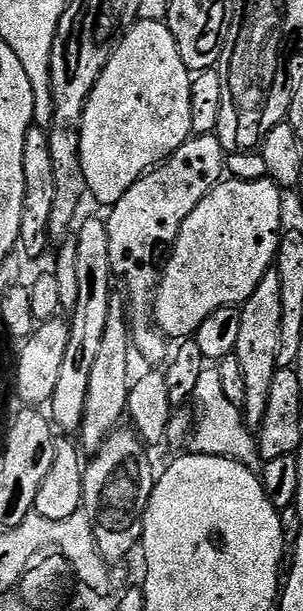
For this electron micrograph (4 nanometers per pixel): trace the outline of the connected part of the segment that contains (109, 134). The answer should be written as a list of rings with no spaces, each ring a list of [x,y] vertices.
[[[137,20],[106,63],[82,115],[82,175],[87,192],[105,207],[111,207],[134,187],[134,183],[150,169],[168,160],[193,136],[190,123],[190,91],[193,74],[182,63],[178,43],[163,21]]]

